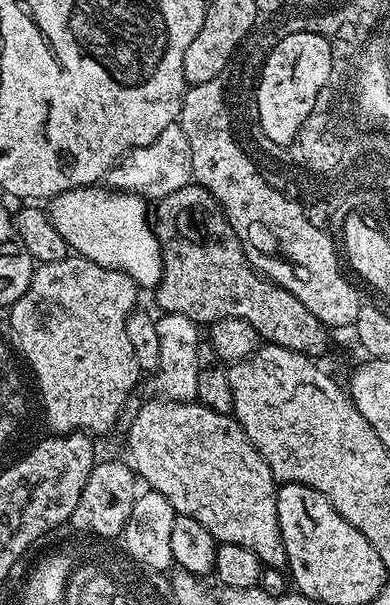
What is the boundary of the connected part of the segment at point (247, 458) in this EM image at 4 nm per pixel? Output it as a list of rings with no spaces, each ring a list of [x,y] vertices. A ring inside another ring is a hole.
[[[145,401],[127,426],[130,457],[128,460],[136,476],[142,482],[145,480],[149,484],[146,486],[152,492],[163,495],[163,499],[171,503],[178,515],[195,519],[195,523],[203,523],[203,527],[211,531],[218,543],[235,543],[239,547],[247,547],[247,551],[255,554],[262,566],[284,570],[289,560],[277,526],[279,485],[273,480],[271,467],[267,467],[263,455],[259,455],[259,451],[253,446],[236,417],[211,411],[197,401],[157,401]]]

